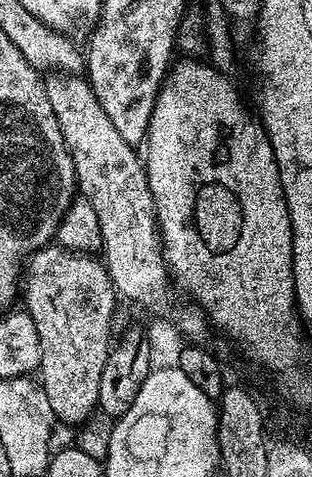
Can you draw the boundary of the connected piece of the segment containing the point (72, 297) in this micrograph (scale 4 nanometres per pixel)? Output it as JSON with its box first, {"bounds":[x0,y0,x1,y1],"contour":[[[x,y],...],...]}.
{"bounds":[21,246,117,426],"contour":[[[48,246],[39,248],[32,256],[27,257],[27,263],[21,273],[21,304],[22,307],[33,318],[33,326],[37,326],[37,338],[41,346],[41,358],[37,369],[37,380],[49,398],[49,404],[52,406],[52,412],[56,421],[78,426],[87,420],[92,412],[96,411],[99,403],[99,391],[101,390],[101,370],[105,370],[105,362],[107,354],[113,347],[113,335],[111,336],[111,319],[115,316],[115,300],[117,301],[117,293],[113,282],[107,273],[107,265],[102,259],[96,258],[94,255],[86,252],[71,252],[68,248],[60,248],[58,246]]]}

